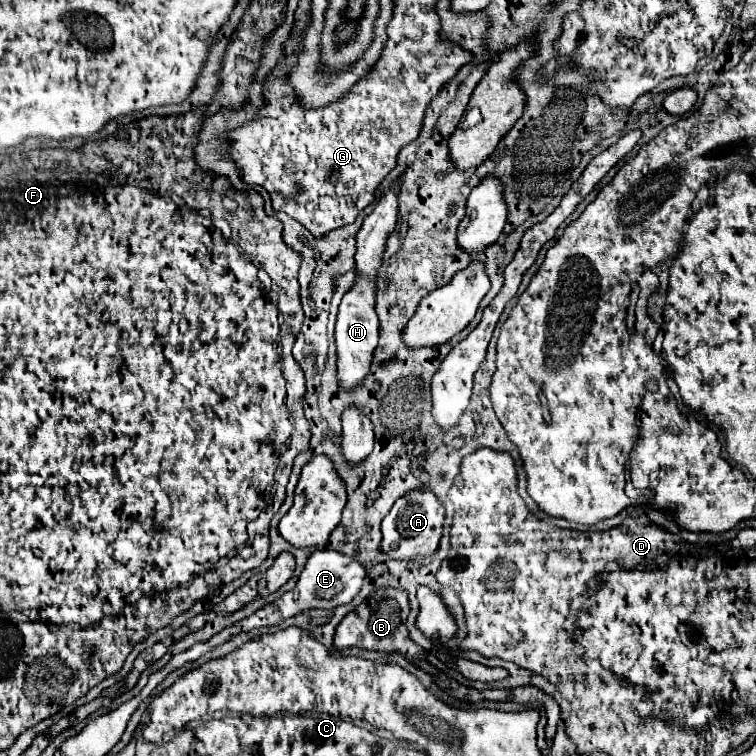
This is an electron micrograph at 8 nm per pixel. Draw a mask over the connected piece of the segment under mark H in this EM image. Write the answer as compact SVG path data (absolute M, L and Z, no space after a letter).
M396 179L384 193L380 203L374 207L374 211L364 219L358 235L356 235L356 283L354 287L342 297L340 303L340 311L338 311L338 319L336 319L336 347L338 347L338 379L342 383L344 389L354 389L356 385L360 385L360 381L368 375L370 371L370 363L372 363L372 355L374 349L378 345L378 315L374 311L376 305L376 277L378 277L378 269L382 265L382 255L386 251L386 239L390 237L390 233L396 227L396 217L398 217L398 193L400 193L400 185L402 179Z

